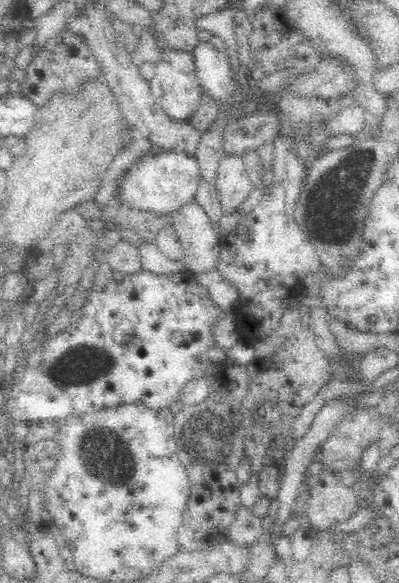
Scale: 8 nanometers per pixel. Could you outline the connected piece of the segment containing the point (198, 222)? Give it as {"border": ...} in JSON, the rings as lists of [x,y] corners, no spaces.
{"border":[[[195,199],[178,206],[167,215],[167,221],[175,230],[180,244],[184,247],[185,255],[182,258],[185,270],[191,271],[194,276],[204,274],[216,268],[219,264],[220,251],[223,249],[222,231],[215,227],[215,223],[208,216],[204,207]]]}

